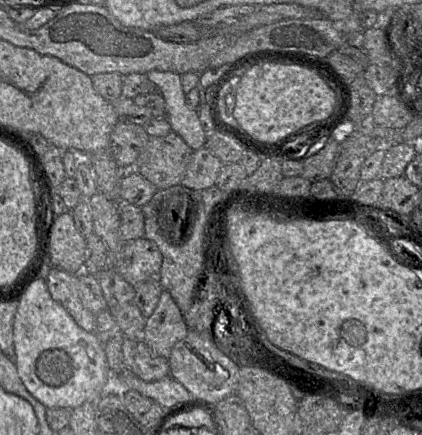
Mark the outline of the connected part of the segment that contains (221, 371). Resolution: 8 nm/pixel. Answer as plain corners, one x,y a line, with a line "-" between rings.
188,330
187,335
174,345
168,360
169,376
180,382
192,396
218,403
236,391
237,360
225,350
214,335
201,335
195,330

